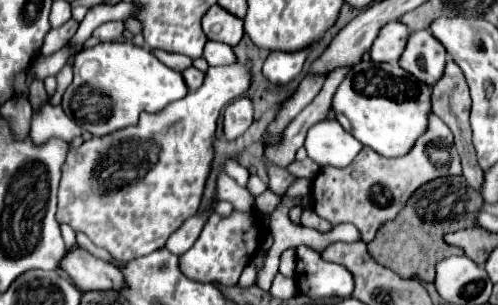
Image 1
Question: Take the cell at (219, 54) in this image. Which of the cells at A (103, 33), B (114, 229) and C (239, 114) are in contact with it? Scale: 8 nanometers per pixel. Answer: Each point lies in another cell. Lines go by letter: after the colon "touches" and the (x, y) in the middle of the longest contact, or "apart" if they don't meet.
A: apart
B: touches (222, 65)
C: apart

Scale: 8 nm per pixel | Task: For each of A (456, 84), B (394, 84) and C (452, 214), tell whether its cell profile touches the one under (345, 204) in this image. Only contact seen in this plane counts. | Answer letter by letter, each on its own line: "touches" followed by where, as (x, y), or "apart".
A: touches (453, 140)
B: touches (408, 151)
C: touches (407, 202)

